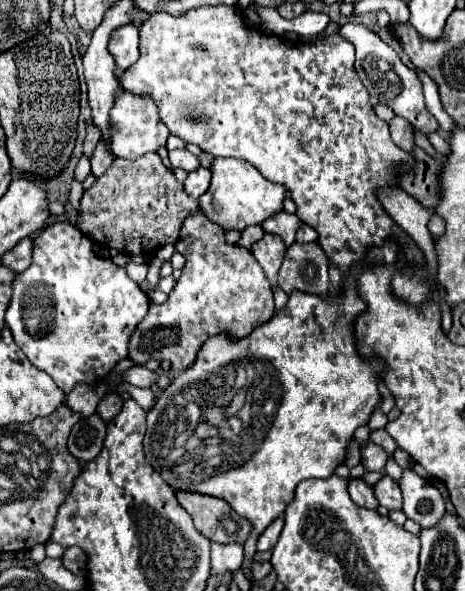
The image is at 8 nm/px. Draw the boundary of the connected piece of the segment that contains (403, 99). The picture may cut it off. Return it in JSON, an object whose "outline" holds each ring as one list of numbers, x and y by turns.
{"outline":[[343,22,339,26,339,36,355,46,355,54,357,54,355,70,371,96,375,96,379,102,387,104,397,116,403,116,405,120,409,120,411,126,421,130,423,134,429,134,439,128,437,120,433,120,433,114,429,114,429,110,425,108,423,86,421,86,419,78,415,76,415,72,411,68,407,68,401,62,401,58,395,54,395,50,391,46,387,46,379,36,375,36,369,28,365,28,363,24,357,24,357,22]]}

